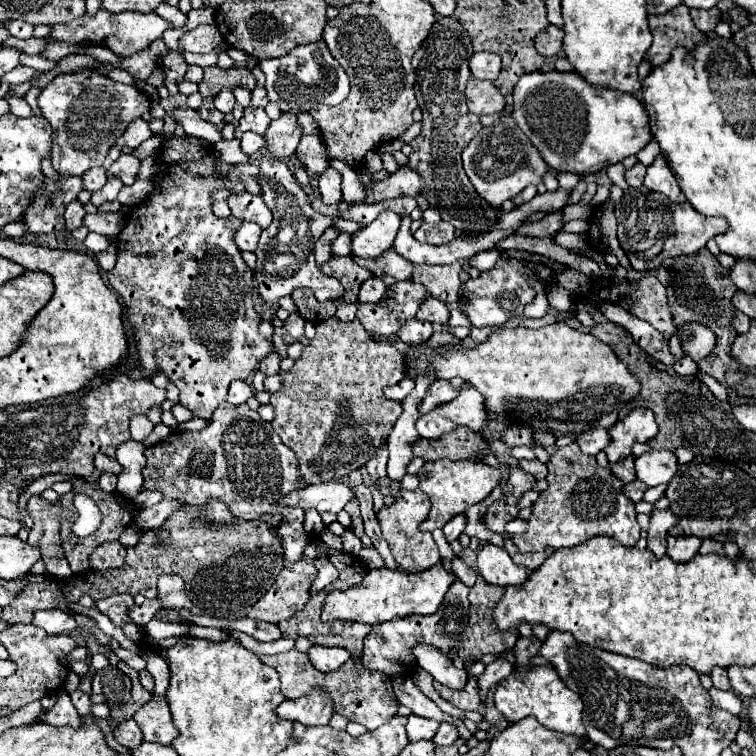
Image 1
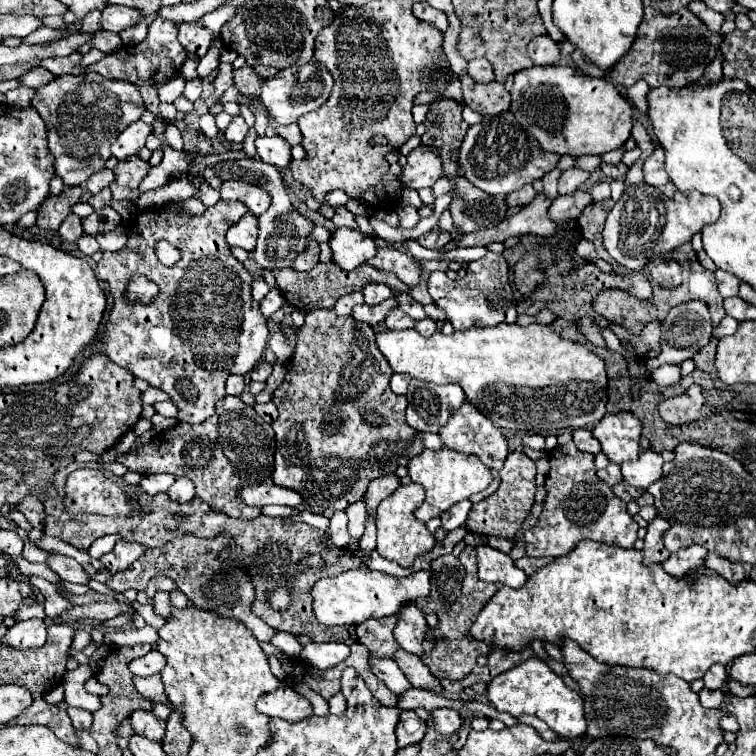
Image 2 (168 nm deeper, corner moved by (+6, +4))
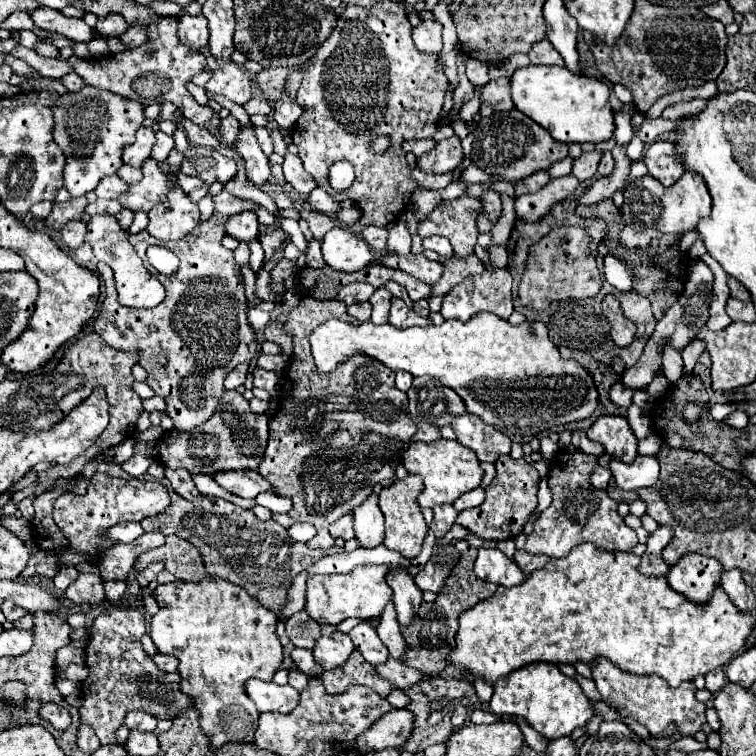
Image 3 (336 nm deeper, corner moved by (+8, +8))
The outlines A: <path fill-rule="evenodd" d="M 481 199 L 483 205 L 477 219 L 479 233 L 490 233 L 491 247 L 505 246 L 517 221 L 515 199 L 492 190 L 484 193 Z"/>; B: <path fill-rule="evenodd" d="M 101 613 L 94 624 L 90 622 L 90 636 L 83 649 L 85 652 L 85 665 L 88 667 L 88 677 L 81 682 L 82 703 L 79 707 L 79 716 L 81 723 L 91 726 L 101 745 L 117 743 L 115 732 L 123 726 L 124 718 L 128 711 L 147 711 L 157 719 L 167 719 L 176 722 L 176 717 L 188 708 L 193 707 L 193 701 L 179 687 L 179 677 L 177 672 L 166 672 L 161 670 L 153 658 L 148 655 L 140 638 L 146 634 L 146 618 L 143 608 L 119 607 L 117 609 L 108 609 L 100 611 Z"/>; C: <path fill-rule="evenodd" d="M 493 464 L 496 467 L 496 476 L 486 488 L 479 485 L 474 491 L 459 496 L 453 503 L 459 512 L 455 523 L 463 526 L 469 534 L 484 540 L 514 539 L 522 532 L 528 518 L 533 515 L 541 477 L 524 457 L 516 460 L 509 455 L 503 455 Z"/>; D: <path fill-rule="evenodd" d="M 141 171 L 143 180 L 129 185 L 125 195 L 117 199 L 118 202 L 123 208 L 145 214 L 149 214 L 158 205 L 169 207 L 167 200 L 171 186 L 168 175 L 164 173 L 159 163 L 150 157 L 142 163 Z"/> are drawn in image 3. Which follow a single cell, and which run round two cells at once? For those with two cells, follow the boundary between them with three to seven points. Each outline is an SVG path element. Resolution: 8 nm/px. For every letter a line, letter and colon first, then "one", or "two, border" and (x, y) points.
A: two, border (500, 194), (501, 214), (488, 232)
B: one
C: two, border (485, 488), (484, 498), (478, 505), (462, 509), (459, 512)
D: one

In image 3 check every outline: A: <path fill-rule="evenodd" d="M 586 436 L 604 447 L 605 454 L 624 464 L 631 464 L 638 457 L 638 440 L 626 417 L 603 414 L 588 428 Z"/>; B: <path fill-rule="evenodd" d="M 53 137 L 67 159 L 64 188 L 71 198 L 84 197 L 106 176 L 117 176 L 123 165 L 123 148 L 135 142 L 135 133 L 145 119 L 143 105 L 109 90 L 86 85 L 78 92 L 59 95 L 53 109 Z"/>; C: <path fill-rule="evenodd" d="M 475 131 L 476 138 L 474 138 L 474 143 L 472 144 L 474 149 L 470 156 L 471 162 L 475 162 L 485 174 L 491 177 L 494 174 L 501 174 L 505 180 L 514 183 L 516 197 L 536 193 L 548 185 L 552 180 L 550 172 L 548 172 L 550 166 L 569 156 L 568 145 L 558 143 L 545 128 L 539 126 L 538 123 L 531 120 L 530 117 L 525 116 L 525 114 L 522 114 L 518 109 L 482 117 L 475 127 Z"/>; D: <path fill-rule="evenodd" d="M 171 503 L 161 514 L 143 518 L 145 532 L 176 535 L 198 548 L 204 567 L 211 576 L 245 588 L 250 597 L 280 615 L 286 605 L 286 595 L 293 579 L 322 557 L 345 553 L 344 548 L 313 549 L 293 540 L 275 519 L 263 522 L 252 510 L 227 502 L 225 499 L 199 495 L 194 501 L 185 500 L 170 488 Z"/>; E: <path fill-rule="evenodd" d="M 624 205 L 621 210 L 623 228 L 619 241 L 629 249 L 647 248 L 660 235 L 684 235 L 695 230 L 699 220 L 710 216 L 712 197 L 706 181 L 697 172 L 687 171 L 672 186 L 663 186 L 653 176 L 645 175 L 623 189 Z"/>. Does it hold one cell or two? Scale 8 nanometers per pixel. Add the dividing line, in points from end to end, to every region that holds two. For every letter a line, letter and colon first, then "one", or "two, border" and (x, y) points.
A: one
B: one
C: two, border (547, 170), (536, 171), (522, 179), (518, 179), (514, 183)
D: one
E: one

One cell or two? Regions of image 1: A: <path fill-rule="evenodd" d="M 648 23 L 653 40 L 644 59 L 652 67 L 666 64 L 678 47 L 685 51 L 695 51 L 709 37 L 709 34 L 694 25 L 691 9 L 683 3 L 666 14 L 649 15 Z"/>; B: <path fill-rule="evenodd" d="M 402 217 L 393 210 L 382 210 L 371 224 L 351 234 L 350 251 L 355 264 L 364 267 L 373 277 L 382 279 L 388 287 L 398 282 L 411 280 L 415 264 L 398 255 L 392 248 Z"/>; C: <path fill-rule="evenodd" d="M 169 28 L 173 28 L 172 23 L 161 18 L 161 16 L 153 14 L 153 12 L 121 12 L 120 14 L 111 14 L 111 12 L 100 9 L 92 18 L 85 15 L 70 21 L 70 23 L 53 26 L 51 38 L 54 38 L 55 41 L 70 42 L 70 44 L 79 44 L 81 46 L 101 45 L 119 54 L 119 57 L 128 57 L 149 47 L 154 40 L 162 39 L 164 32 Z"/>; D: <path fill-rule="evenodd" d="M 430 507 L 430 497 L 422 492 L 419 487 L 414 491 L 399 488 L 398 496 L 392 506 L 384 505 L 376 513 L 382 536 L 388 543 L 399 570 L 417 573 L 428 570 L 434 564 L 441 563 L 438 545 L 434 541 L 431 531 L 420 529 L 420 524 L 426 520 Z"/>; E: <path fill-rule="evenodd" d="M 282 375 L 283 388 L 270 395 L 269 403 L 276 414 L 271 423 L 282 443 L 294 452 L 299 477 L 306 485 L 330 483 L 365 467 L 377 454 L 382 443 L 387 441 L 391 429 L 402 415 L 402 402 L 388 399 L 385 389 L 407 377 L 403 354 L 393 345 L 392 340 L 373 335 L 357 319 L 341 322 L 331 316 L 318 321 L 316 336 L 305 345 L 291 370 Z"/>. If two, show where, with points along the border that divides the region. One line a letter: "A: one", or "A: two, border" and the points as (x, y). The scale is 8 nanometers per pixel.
A: one
B: two, border (391, 248), (372, 258), (352, 257)
C: one
D: one
E: one

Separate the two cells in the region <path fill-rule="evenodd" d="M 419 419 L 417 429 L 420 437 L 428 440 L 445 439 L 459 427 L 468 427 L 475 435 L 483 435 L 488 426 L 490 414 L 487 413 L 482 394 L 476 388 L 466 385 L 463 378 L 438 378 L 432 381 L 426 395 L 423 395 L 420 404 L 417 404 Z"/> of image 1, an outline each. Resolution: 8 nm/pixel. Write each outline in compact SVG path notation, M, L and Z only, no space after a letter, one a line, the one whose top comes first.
M459 377L433 380L427 389L426 395L423 395L422 401L417 404L419 417L425 416L425 414L446 403L450 403L459 396L461 388L465 387L465 385L465 380Z
M465 385L450 403L419 417L417 429L420 437L428 440L445 439L459 427L468 427L475 435L483 435L489 417L482 394L476 388Z

